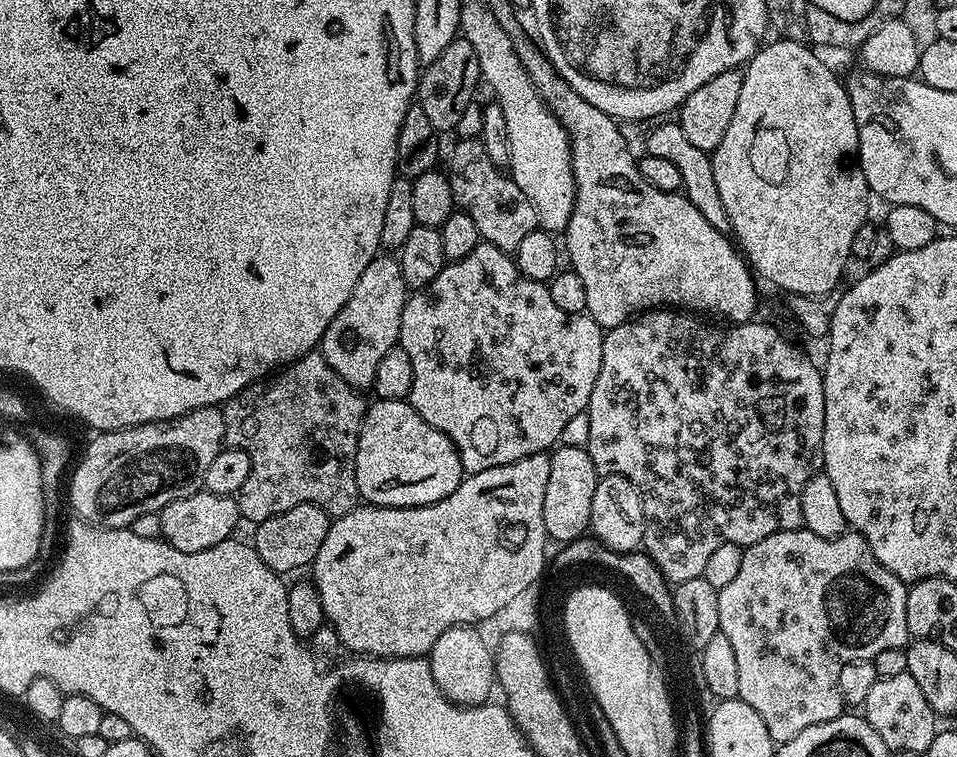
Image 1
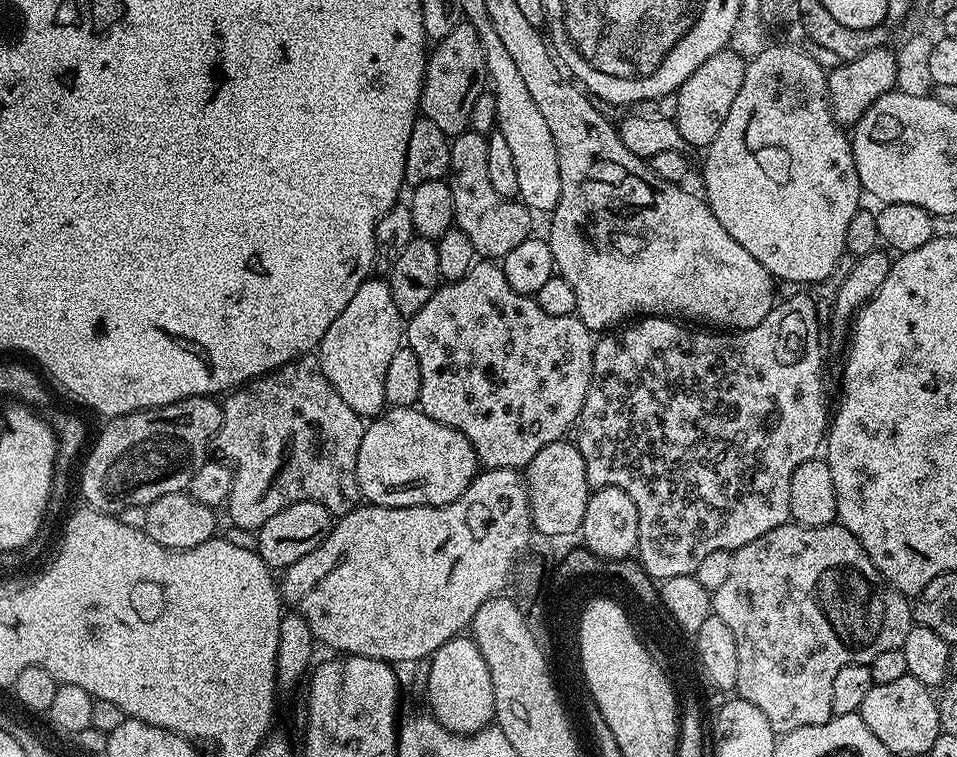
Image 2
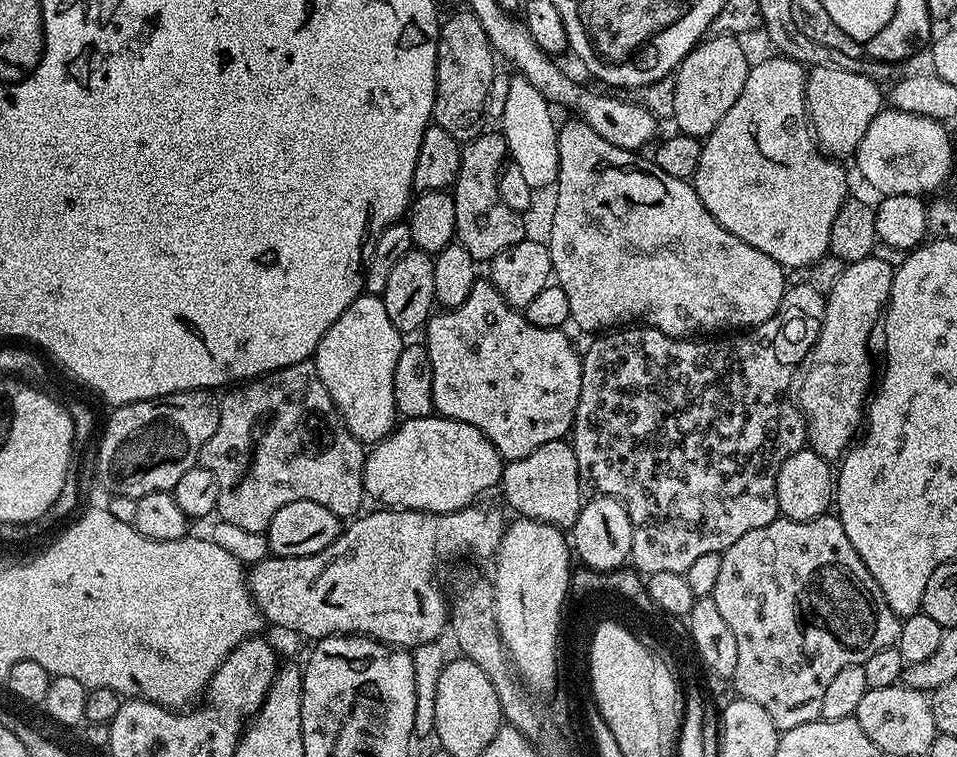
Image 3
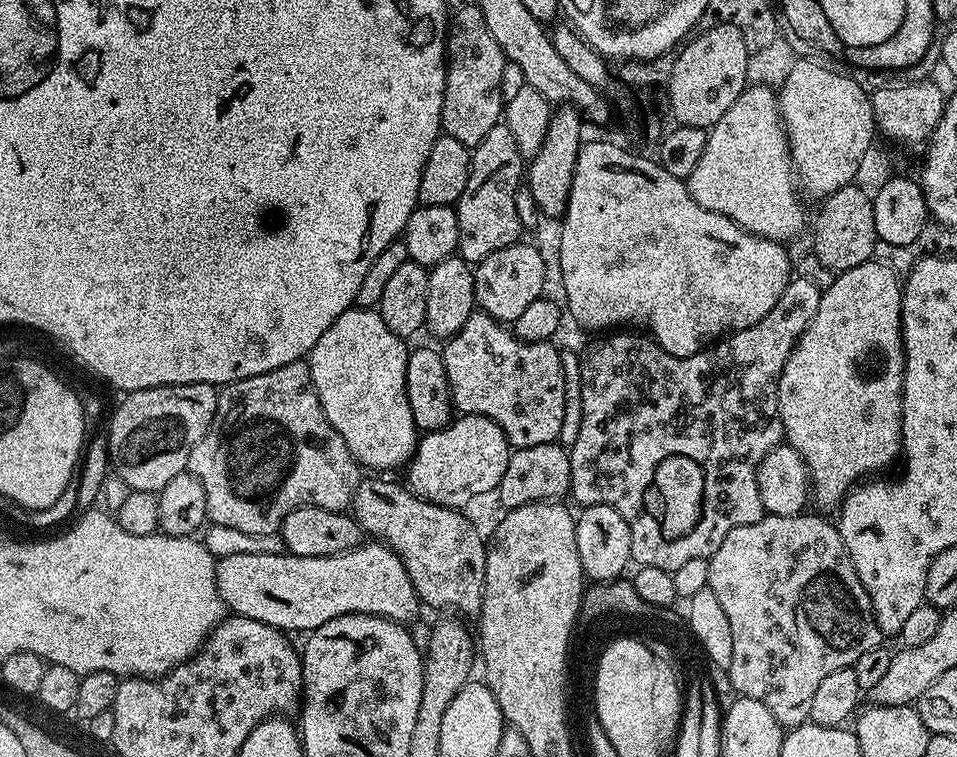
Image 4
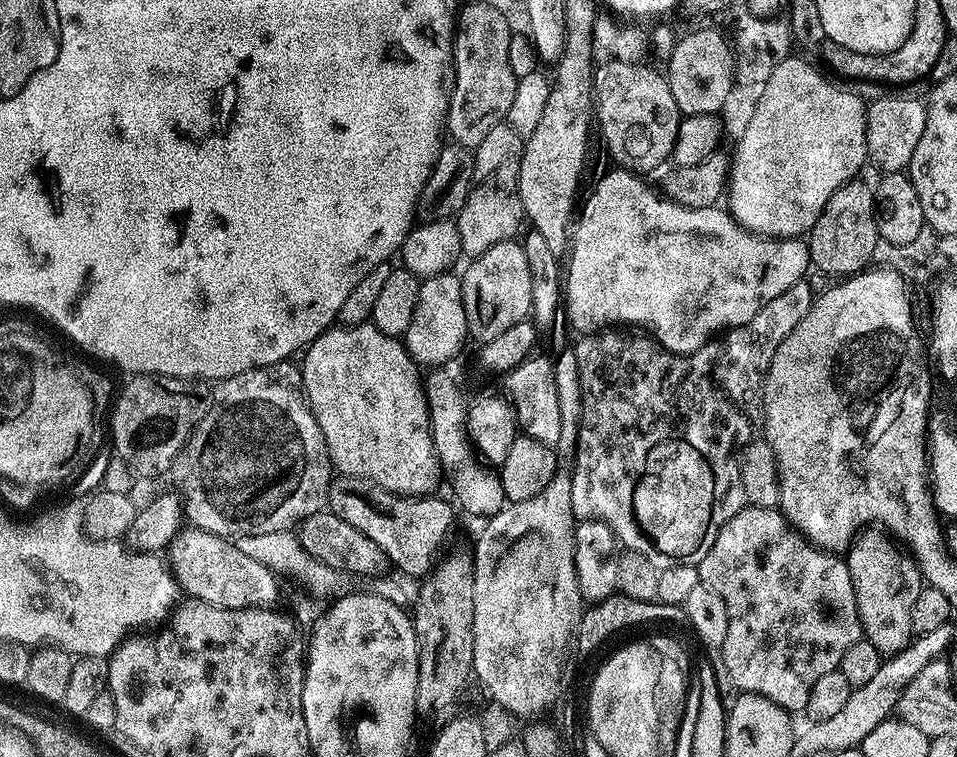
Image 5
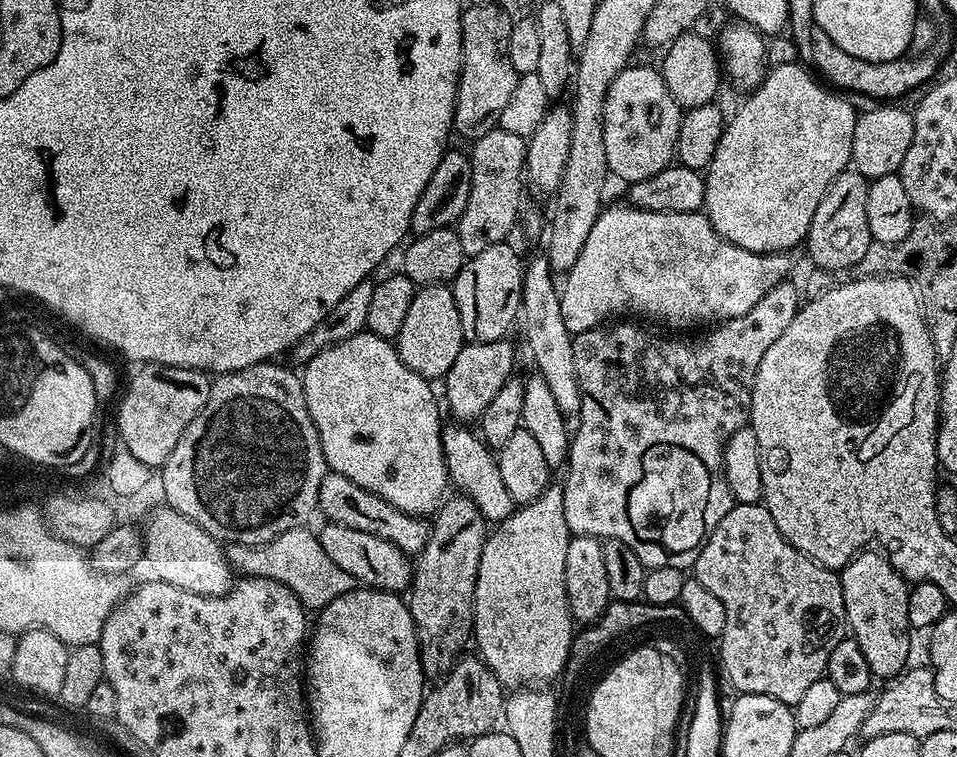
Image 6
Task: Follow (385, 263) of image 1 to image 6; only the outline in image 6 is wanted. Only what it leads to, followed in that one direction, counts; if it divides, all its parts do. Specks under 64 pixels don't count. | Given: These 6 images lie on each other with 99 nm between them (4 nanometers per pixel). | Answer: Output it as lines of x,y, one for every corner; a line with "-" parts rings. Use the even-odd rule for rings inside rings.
365,330
358,333
357,336
351,336
342,342
330,345
329,348
324,348
315,358
307,361
302,368
302,379
308,413
318,430
318,438
322,442
322,454
326,458
329,469
342,474
342,478
350,478
350,482
362,486
362,490
370,490
370,494
378,494
382,498
386,498
386,502
390,502
390,506
402,510
407,516
431,517
445,499
446,493
449,491
447,488
450,488
448,467
444,461
442,438
440,437
442,431
440,408
442,412
442,404
437,393
436,396
432,393
433,385
414,370
410,370
410,366
406,366
406,362
402,362
402,358
396,352
395,343
391,339
375,336
372,332

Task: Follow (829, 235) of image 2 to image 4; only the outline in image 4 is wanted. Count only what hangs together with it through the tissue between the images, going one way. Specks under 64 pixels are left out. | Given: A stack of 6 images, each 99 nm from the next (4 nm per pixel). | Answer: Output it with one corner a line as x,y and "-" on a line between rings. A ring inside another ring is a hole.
767,84
751,85
736,99
734,106
718,118
713,128
707,129
706,150
698,166
686,181
688,193
706,210
730,218
739,228
764,236
768,240
789,242
804,228
804,204
800,201
798,180
794,175
792,153
788,151
788,134
780,118
780,102
777,93

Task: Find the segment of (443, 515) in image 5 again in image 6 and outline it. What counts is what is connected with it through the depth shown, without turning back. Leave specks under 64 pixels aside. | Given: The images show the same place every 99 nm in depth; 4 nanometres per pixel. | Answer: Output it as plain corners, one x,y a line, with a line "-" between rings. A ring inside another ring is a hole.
331,470
322,478
322,486
318,486
318,512
325,516
325,521
350,526
354,530
366,530
378,538
386,538
386,542
409,554
420,553
428,542
430,524
427,519
407,516
402,510
390,506
386,498
362,490
362,486
350,482
350,478
342,478
342,474

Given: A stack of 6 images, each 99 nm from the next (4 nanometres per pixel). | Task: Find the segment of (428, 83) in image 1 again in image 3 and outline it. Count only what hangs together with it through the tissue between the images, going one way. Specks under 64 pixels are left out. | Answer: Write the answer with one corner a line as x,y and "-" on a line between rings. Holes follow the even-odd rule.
467,10
454,13
449,20
447,17
440,25
436,51
434,123
461,142
478,138
486,128
486,94
490,94
490,82
497,71
498,57
492,51
490,38
486,38
486,30
482,30
482,22

